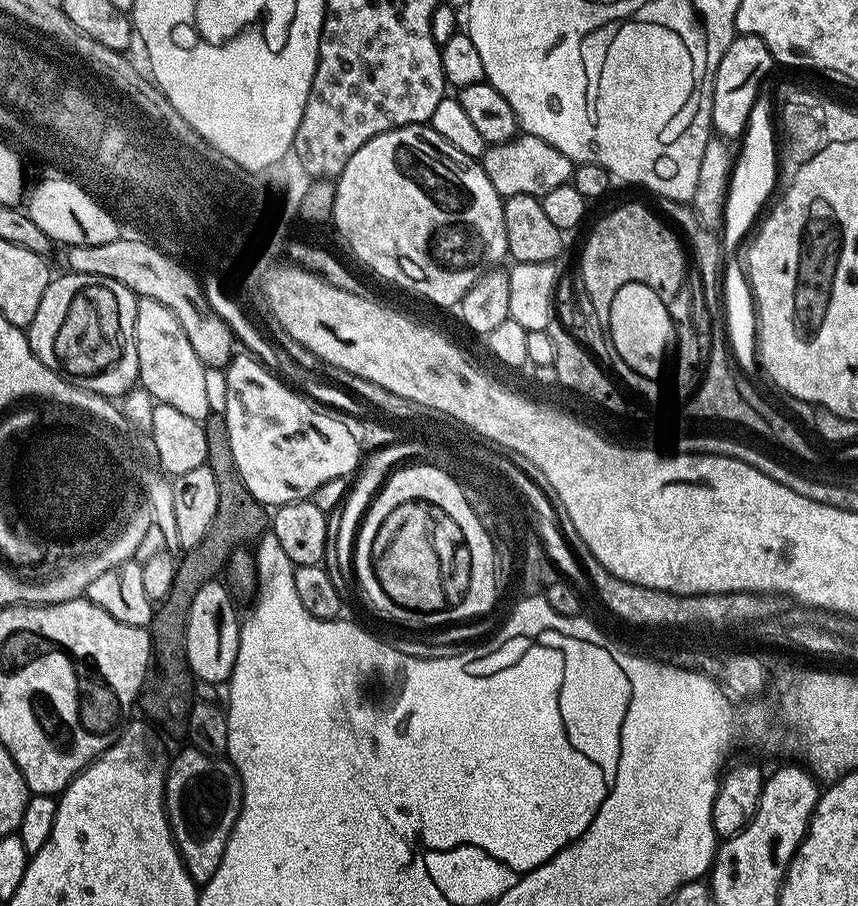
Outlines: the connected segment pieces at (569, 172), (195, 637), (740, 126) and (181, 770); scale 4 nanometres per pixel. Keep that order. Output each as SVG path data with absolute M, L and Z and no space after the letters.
M527 134L517 135L501 144L489 144L484 149L482 163L486 178L498 190L501 198L514 194L530 194L543 198L557 186L569 183L574 176L574 165L566 154L562 154L548 140L534 138Z
M219 579L211 580L194 594L187 620L187 662L197 681L221 685L233 675L234 662L239 660L240 616L236 614L232 598Z
M737 35L726 46L726 54L718 62L718 70L714 74L714 90L712 91L712 131L717 137L736 142L743 137L750 110L754 110L754 102L762 94L760 88L768 71L774 68L774 61L766 42L762 38Z
M191 746L185 748L185 752L180 752L177 756L175 753L175 755L171 757L168 765L168 777L164 783L164 808L168 812L168 825L172 827L172 837L176 843L176 848L180 851L180 857L186 866L186 870L190 874L190 878L197 886L203 886L210 882L210 878L214 878L214 870L218 870L218 866L222 862L222 854L226 854L228 852L228 839L233 830L235 830L236 819L244 807L244 781L240 779L238 770L232 764L231 760L218 756L208 756L206 753L200 752Z

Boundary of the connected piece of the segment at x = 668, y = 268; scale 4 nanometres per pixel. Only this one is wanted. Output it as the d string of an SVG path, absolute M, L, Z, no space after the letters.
M624 204L621 208L606 213L593 226L592 233L589 234L588 241L585 242L584 249L580 252L578 280L603 324L606 322L606 314L608 314L608 306L610 306L610 298L612 298L614 290L626 282L638 282L640 286L654 286L662 292L660 296L664 296L664 298L674 298L677 301L681 299L680 287L684 284L685 245L682 243L681 237L679 235L676 237L662 221L648 220L651 216L651 210L644 204Z

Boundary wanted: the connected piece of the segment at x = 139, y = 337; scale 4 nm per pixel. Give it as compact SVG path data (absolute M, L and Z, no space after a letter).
M137 299L134 334L138 346L139 387L148 391L155 403L174 406L174 410L201 422L207 420L210 401L206 399L206 366L194 354L194 346L190 346L190 338L186 338L186 330L182 330L178 318L162 302Z

